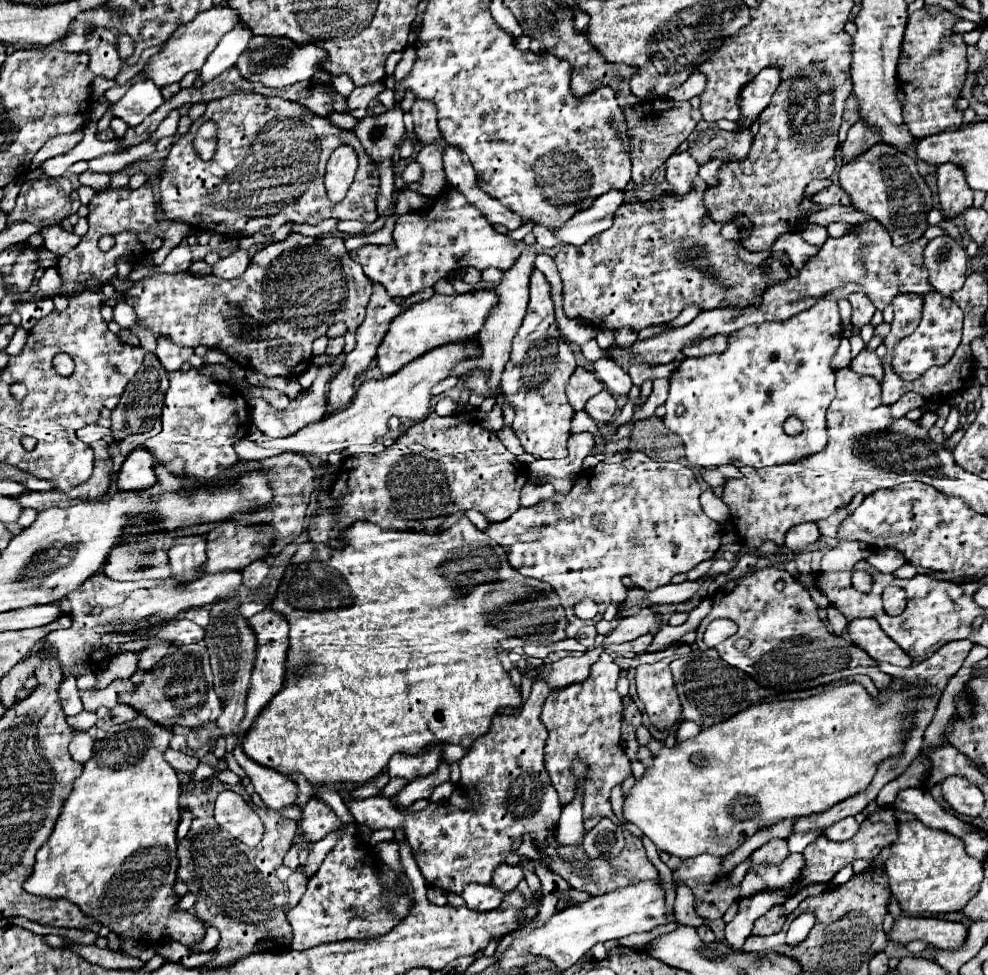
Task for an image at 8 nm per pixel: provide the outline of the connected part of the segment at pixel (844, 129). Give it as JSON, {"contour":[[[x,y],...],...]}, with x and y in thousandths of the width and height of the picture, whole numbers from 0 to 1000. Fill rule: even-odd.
{"contour":[[[860,96],[860,101],[856,103],[856,113],[854,113],[854,123],[852,123],[852,129],[850,129],[850,135],[848,135],[848,142],[850,146],[854,146],[856,137],[858,137],[858,131],[868,123],[868,103],[864,96]]]}

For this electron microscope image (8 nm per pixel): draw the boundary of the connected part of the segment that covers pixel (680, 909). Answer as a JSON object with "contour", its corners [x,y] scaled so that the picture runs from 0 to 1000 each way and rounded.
{"contour":[[[684,909],[684,927],[682,927],[682,939],[686,948],[692,950],[709,950],[711,942],[702,933],[702,917],[696,913],[696,909]]]}

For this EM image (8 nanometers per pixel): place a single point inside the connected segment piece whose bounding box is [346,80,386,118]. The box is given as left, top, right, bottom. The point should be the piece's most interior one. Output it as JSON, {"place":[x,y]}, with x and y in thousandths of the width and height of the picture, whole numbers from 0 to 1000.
{"place":[362,104]}

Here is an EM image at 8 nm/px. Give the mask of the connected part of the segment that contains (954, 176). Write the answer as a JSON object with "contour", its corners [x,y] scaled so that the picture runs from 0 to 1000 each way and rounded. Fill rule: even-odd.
{"contour":[[[964,166],[951,168],[947,174],[947,183],[951,209],[957,222],[968,222],[976,213],[984,211],[984,193],[978,189],[976,174],[972,174],[972,170]]]}

